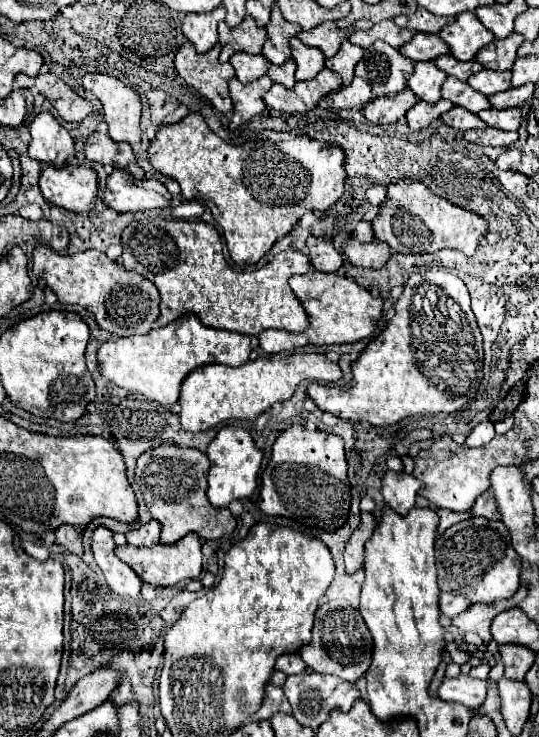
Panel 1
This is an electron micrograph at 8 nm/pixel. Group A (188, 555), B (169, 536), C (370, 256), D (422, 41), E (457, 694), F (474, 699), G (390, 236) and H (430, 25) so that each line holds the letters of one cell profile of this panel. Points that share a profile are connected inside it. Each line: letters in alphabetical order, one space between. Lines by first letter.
A
B
C
D
E F
G
H

